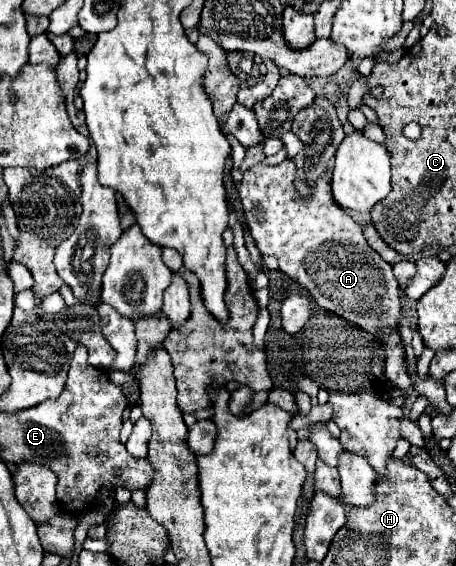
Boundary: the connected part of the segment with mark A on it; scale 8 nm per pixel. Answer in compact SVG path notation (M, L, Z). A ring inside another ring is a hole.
M282 161L276 167L258 163L250 167L242 181L236 183L236 189L240 193L240 201L244 207L244 219L250 227L250 235L256 241L256 247L262 255L276 255L280 261L280 271L286 273L290 279L298 281L312 299L326 311L332 311L340 315L342 319L356 323L364 331L372 333L380 339L382 333L388 333L398 327L400 323L400 299L398 299L398 283L392 275L392 265L386 263L364 239L362 227L350 217L348 211L338 207L338 203L332 199L330 191L330 175L324 173L320 179L316 179L316 185L310 189L310 197L302 197L296 187L296 167L292 161Z

